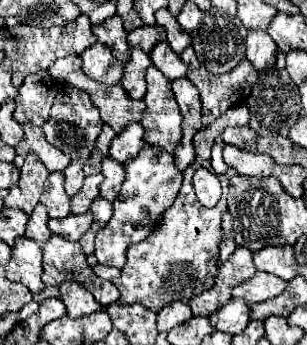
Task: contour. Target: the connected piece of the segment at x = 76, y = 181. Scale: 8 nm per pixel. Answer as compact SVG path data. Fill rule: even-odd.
M63 85L53 101L53 107L51 107L51 117L47 119L47 123L41 127L43 133L45 133L45 139L59 147L63 153L67 153L71 157L71 163L67 165L67 169L63 171L65 173L65 191L67 195L75 195L79 193L81 185L83 185L83 179L85 179L85 173L83 173L83 165L85 161L89 159L93 147L95 147L95 139L99 137L101 133L101 127L103 127L103 121L99 117L99 111L97 107L91 103L89 95L81 89L75 89L71 85Z

